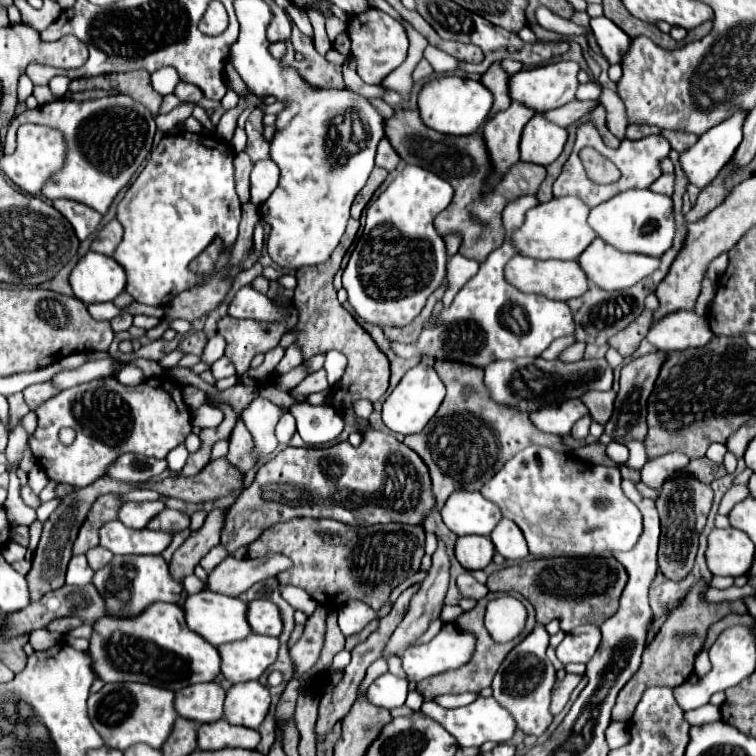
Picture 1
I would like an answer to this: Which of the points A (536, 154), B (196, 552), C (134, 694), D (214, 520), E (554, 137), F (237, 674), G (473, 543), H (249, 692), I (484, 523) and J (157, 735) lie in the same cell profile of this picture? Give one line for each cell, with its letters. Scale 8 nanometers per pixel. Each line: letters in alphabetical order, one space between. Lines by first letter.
A E
B D
C J
F
G
H
I

